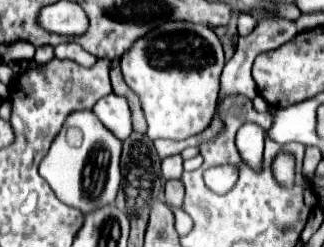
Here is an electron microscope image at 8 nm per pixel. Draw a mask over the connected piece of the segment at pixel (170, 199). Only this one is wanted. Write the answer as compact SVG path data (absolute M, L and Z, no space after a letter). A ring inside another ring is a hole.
M167 181L165 187L165 197L167 197L167 205L171 207L181 207L183 203L183 183L181 181Z

